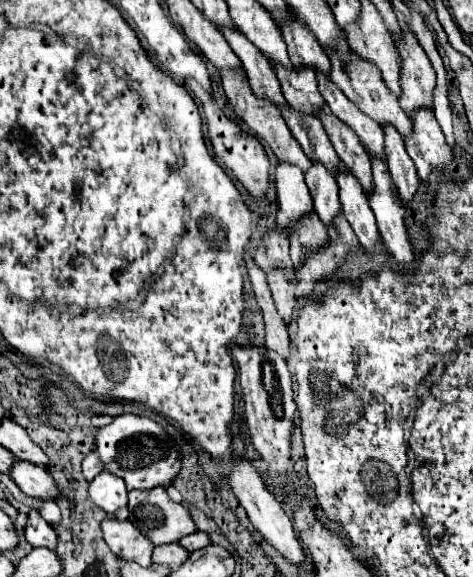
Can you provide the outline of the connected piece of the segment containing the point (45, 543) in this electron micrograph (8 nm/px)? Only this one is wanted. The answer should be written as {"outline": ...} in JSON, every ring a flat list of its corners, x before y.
{"outline":[[35,509,29,513,29,521,27,521,27,527,25,527,25,537,33,547,55,549,55,545,57,545,55,529]]}

